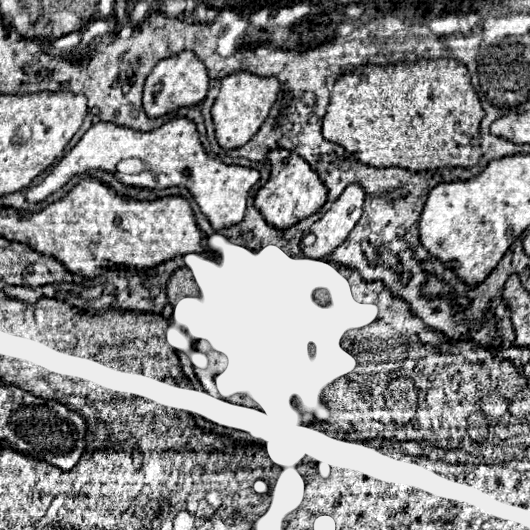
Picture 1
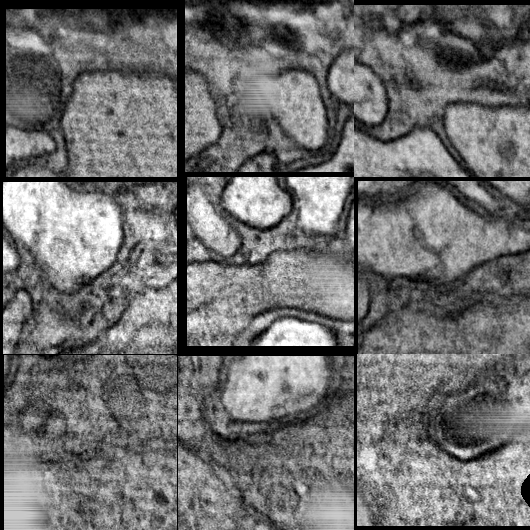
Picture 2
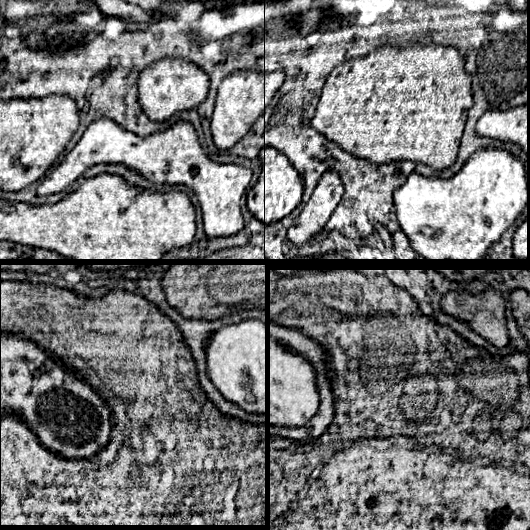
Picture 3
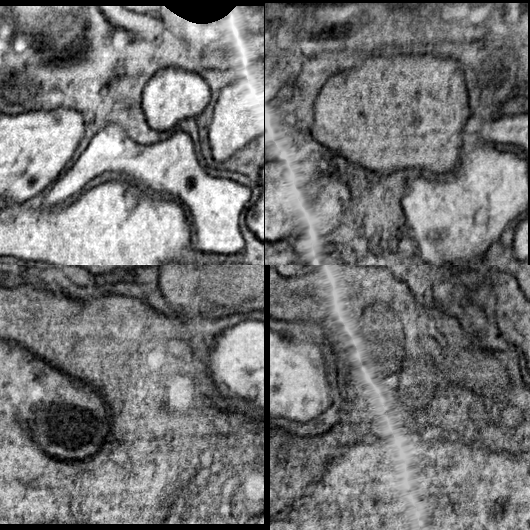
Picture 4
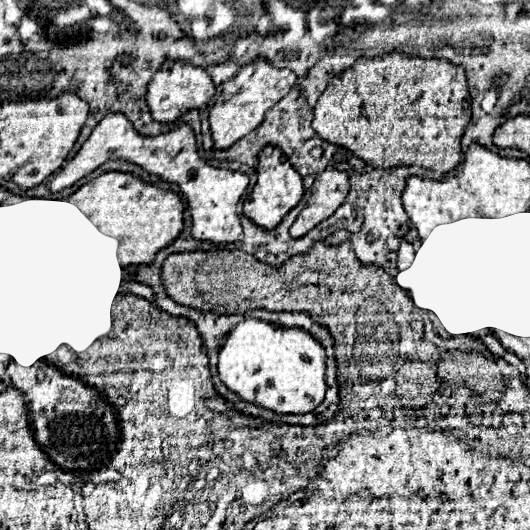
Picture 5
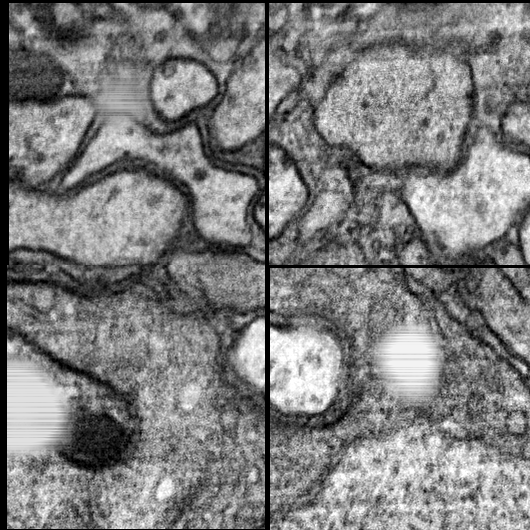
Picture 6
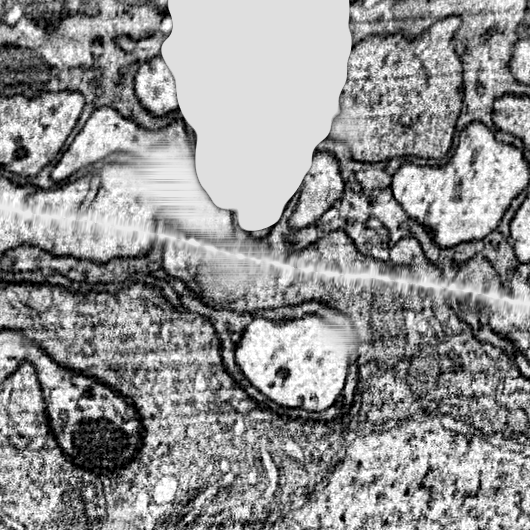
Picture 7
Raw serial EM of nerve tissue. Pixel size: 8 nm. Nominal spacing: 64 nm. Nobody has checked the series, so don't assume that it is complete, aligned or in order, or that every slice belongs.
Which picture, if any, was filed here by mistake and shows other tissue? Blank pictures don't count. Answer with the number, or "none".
none

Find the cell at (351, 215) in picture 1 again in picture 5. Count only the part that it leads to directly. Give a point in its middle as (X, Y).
(331, 188)

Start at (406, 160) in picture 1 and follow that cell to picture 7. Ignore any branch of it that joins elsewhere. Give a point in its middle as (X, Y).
(390, 97)

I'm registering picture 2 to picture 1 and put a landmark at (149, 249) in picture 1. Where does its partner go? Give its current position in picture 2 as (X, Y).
(385, 262)

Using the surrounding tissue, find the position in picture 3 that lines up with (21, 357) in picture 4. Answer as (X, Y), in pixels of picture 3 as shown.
(27, 344)

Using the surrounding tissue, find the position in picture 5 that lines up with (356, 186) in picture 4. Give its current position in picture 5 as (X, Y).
(357, 181)

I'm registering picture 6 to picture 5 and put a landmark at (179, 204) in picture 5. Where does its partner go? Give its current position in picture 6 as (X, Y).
(189, 205)

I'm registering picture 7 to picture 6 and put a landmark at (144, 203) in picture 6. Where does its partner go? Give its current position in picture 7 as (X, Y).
(130, 201)

